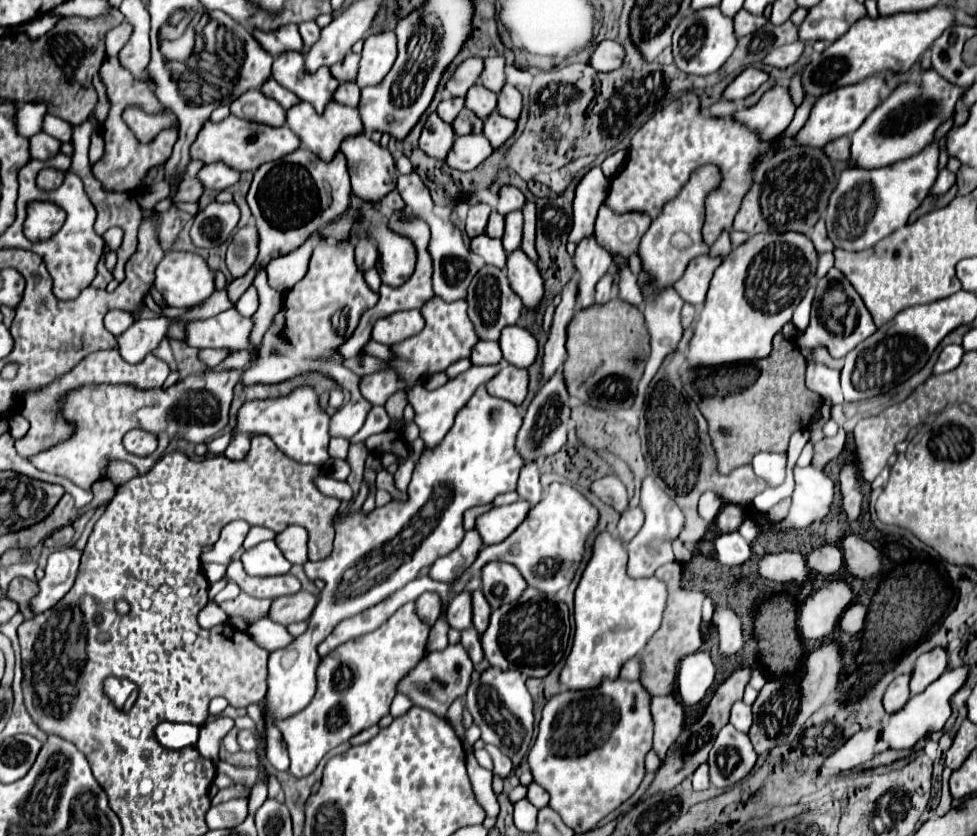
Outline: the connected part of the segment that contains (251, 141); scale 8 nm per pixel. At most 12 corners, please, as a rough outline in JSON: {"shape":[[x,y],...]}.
{"shape":[[205,122],[191,158],[243,172],[297,150],[289,126]]}

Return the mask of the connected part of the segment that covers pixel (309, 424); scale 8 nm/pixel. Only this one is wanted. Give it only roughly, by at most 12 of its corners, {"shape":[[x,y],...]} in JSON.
{"shape":[[311,388],[245,402],[229,460],[249,434],[273,438],[301,464],[329,460],[329,416]]}

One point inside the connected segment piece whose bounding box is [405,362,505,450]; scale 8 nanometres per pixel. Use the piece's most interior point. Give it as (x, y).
(434, 411)

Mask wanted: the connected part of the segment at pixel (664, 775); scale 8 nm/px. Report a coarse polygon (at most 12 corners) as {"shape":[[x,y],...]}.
{"shape":[[749,670],[719,685],[707,710],[679,736],[645,796],[675,788],[707,762]]}

